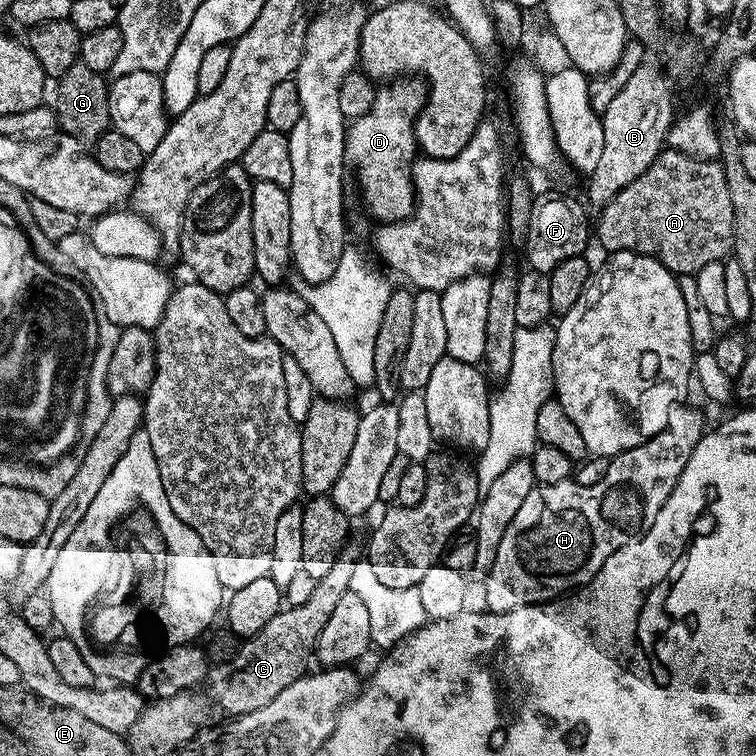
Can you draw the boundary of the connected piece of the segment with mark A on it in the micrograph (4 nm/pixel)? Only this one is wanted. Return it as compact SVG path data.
M665 147L643 174L618 190L618 194L614 194L599 212L596 224L594 220L594 236L600 239L605 253L636 252L640 256L652 256L680 276L691 276L702 270L702 266L710 266L710 262L723 261L734 248L736 223L730 188L726 186L723 163L712 158L689 156L687 152Z

